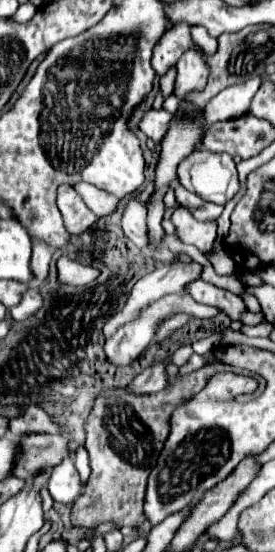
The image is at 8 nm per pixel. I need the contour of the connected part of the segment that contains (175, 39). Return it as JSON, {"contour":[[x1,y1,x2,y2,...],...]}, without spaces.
{"contour":[[188,23,172,25,154,47,152,67,154,67,156,75,160,75,160,77,166,75,166,71,170,67,174,67,174,63,180,59,180,55,184,55,184,51,188,51,188,49,200,51,200,47,190,37,190,25]]}

